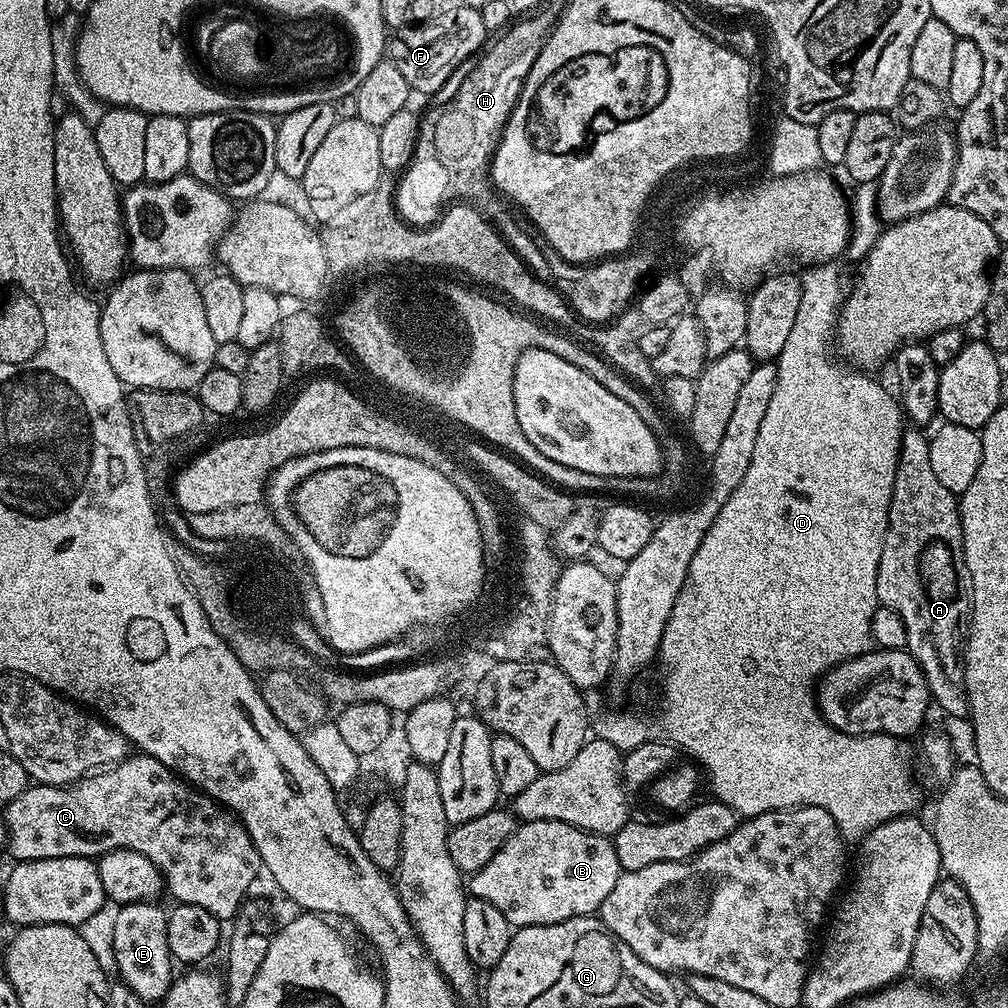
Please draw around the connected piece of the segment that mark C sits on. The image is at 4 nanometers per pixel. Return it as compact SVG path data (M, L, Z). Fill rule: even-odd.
M129 755L127 760L63 788L33 783L25 792L18 794L18 798L3 805L2 811L2 824L8 830L6 851L13 856L13 861L71 856L99 858L110 850L134 850L138 854L146 854L146 858L158 866L164 875L167 895L172 895L176 904L202 906L202 910L210 910L210 914L217 916L221 922L235 917L251 893L248 891L252 883L262 876L260 855L239 816L199 788L193 788L187 780L177 776L153 756Z

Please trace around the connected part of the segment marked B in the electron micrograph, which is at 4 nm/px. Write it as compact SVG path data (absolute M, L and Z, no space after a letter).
M525 820L482 870L471 873L470 892L475 899L498 906L506 922L516 928L557 924L575 916L599 913L621 871L609 837L566 822Z

